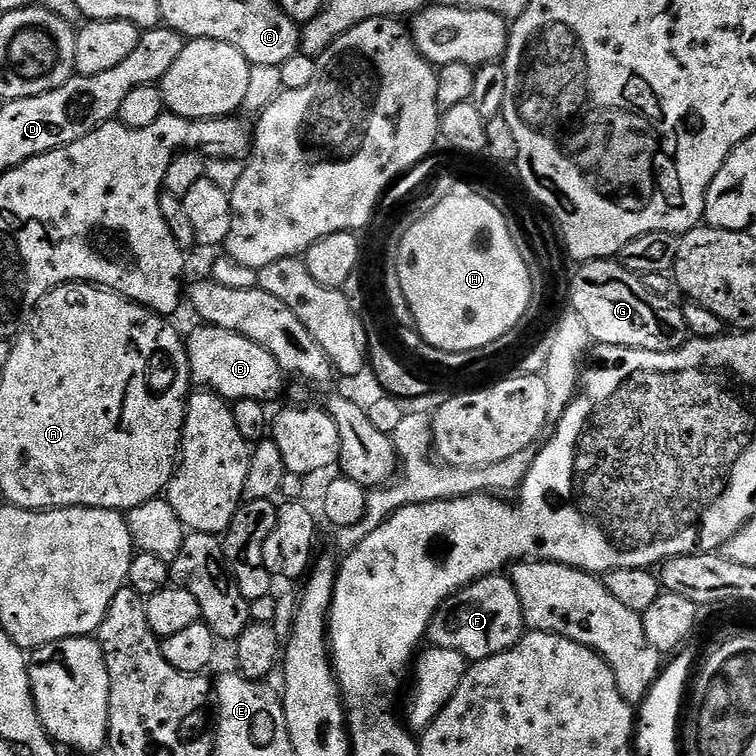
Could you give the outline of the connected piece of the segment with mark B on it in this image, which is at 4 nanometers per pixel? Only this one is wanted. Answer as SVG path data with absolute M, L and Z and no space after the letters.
M201 323L186 336L188 365L192 371L191 383L197 389L217 392L223 400L263 400L271 402L280 392L286 379L274 354L258 342L230 330L222 330L213 324Z

